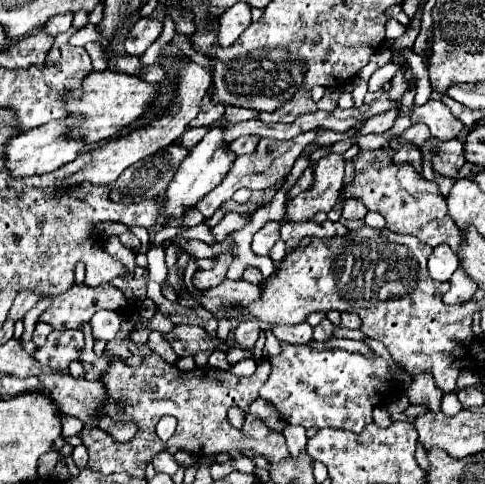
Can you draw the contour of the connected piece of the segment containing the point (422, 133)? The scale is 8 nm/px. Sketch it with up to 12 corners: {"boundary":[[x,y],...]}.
{"boundary":[[422,123],[410,125],[402,135],[390,139],[402,139],[412,145],[422,145],[430,139],[428,127]]}

